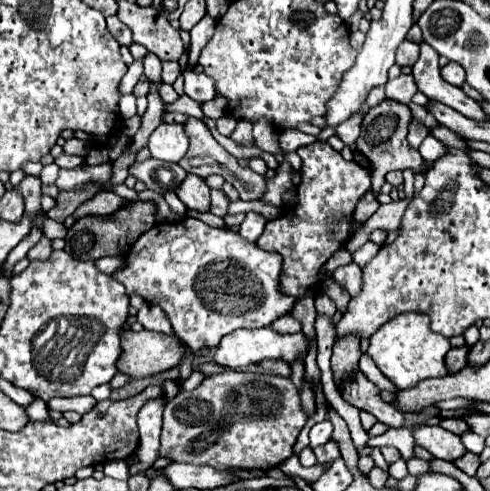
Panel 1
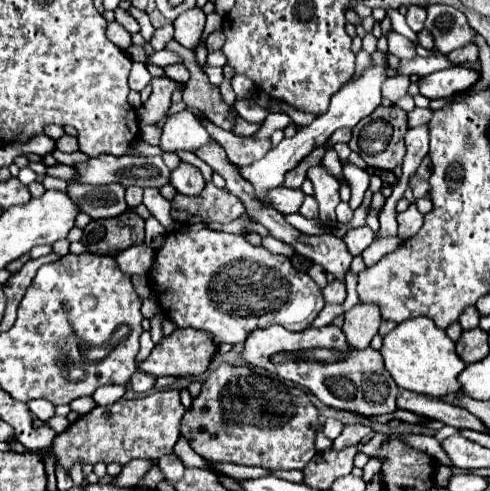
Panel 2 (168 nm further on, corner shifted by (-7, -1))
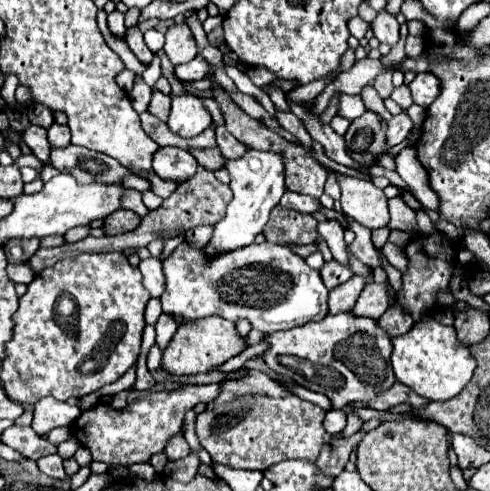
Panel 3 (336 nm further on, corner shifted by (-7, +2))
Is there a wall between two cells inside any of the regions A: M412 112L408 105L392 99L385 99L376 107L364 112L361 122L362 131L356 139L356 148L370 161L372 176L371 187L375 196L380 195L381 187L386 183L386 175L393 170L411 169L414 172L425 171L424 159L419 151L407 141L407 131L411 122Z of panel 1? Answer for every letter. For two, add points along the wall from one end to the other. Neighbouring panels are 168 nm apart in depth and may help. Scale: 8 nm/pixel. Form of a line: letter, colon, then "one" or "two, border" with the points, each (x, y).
A: one

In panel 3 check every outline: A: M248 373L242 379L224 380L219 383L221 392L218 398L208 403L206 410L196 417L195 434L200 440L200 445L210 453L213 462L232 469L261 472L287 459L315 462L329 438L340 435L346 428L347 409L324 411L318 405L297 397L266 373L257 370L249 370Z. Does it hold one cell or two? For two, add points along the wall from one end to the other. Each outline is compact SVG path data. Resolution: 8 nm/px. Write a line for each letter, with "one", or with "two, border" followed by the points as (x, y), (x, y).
A: two, border (326, 411), (322, 419), (322, 426), (330, 436)

